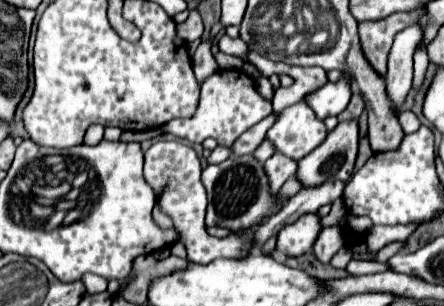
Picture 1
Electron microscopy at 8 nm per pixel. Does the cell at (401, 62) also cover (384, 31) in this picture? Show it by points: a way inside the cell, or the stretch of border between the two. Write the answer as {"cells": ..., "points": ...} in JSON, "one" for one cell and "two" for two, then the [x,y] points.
{"cells":"two","points":[[384,78],[387,72],[387,59],[395,35],[413,23],[420,23],[424,28]]}

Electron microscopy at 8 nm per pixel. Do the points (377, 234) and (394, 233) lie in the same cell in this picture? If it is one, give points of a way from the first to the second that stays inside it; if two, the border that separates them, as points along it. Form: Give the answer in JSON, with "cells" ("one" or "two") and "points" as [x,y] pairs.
{"cells":"one","points":[[386,233]]}

